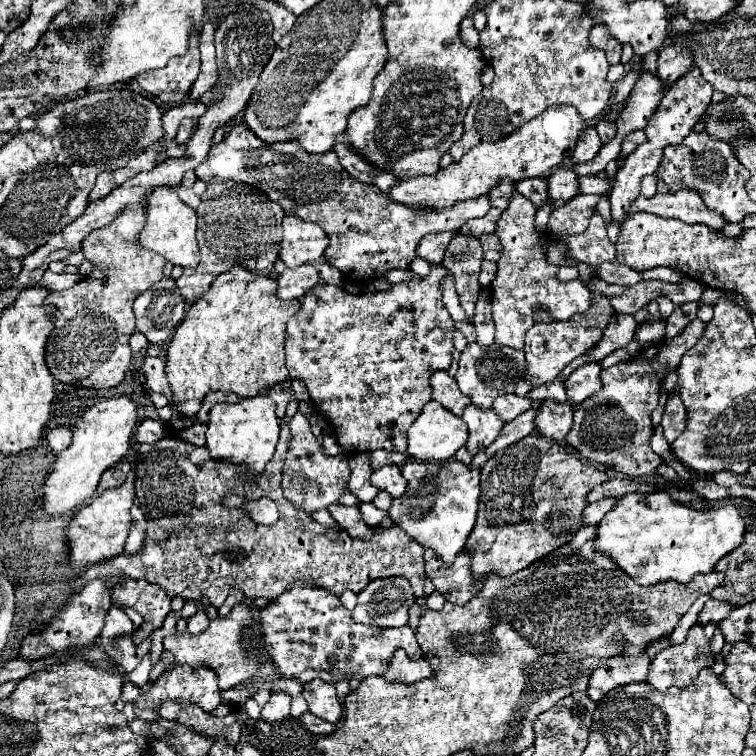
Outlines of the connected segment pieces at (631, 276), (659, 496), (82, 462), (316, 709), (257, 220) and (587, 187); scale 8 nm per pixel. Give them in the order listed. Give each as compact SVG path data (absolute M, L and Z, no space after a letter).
M614 261L614 263L602 263L596 267L596 273L600 279L604 279L606 283L614 283L614 285L622 285L622 287L632 287L638 285L642 279L642 273Z
M668 491L630 493L618 499L614 509L598 525L596 549L614 557L638 585L654 585L674 579L688 583L698 573L710 573L714 565L734 551L746 533L746 519L736 505L694 509L674 501Z
M126 395L100 397L96 403L82 415L82 421L74 427L72 445L58 453L52 473L44 483L44 509L46 513L58 517L68 513L76 505L82 505L88 497L94 495L96 485L102 473L124 459L130 449L130 435L138 425L138 407Z
M320 679L308 681L304 685L302 697L308 703L308 711L314 713L316 717L320 717L324 721L330 721L330 723L340 721L342 705L340 705L340 699L338 699L336 689L334 689L332 683L326 683L326 681L320 681Z
M234 181L210 183L206 187L206 193L202 195L200 209L202 217L206 217L206 225L198 229L202 261L196 269L185 268L182 277L176 279L176 285L188 303L194 303L200 295L204 295L210 287L210 281L214 281L218 273L234 267L236 263L248 269L270 271L274 261L278 259L278 249L282 241L284 211L278 207L278 203L272 203L270 199L266 199L264 193L250 185Z
M578 175L578 185L580 185L580 193L604 195L608 191L608 181L606 179L598 179L594 175Z

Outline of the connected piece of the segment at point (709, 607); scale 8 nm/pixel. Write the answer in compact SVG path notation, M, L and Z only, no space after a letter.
M708 599L704 609L702 609L702 613L700 613L700 621L702 621L702 625L706 625L706 623L718 623L718 621L726 619L732 611L734 611L734 605L730 605L730 603Z

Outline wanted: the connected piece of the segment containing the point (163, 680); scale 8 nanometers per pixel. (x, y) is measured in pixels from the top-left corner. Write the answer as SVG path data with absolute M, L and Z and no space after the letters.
M176 665L164 671L138 699L138 709L152 709L160 705L164 699L184 699L196 703L204 711L214 711L222 697L218 689L218 675L210 667L190 667Z

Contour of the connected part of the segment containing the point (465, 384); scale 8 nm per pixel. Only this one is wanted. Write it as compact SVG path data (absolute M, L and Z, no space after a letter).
M476 341L468 343L468 347L462 351L460 361L458 361L460 369L456 373L456 383L460 387L460 391L464 395L468 395L474 405L482 407L482 409L492 409L492 403L496 397L512 393L514 385L524 379L522 373L526 373L526 359L524 353L520 349L510 349L504 345L490 345L490 347L482 347Z

